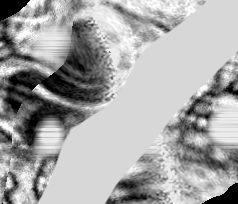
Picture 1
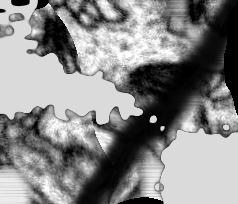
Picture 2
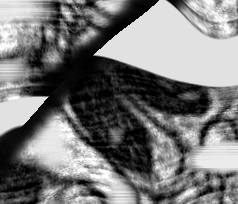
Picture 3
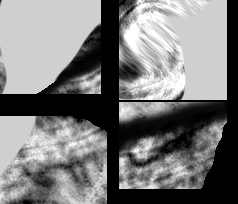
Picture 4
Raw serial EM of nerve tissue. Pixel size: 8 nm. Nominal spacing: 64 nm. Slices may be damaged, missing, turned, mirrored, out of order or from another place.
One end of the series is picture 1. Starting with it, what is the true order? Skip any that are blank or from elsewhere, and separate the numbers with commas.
1, 3, 4, 2

